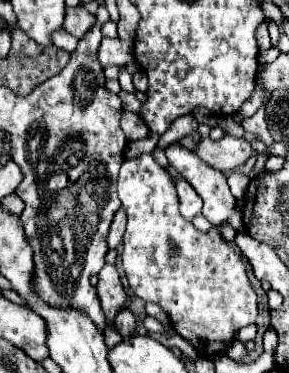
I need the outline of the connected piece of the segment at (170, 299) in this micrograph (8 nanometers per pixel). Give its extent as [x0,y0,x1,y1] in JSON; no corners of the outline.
[118,155,258,357]

